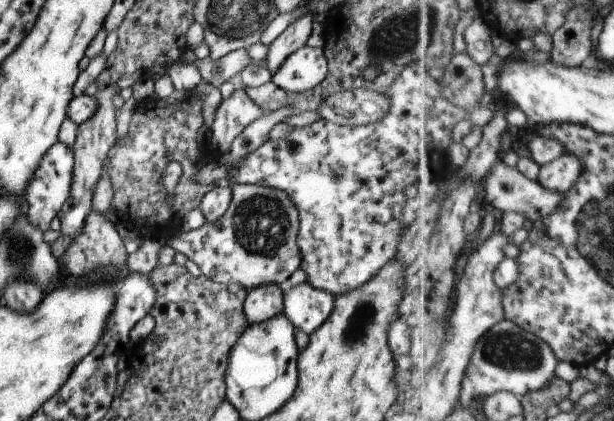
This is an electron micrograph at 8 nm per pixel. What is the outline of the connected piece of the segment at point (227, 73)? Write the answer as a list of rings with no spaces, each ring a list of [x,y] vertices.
[[[238,49],[223,56],[220,60],[197,62],[195,59],[191,64],[198,69],[202,81],[211,84],[215,89],[219,89],[223,83],[228,82],[248,65],[251,65],[252,59],[247,49]]]

